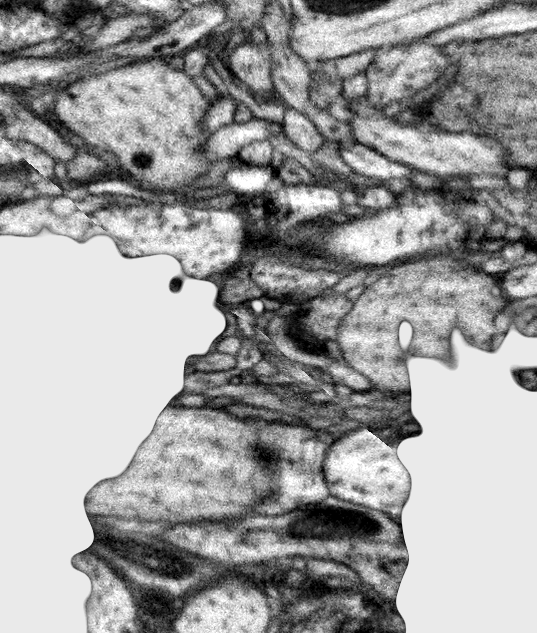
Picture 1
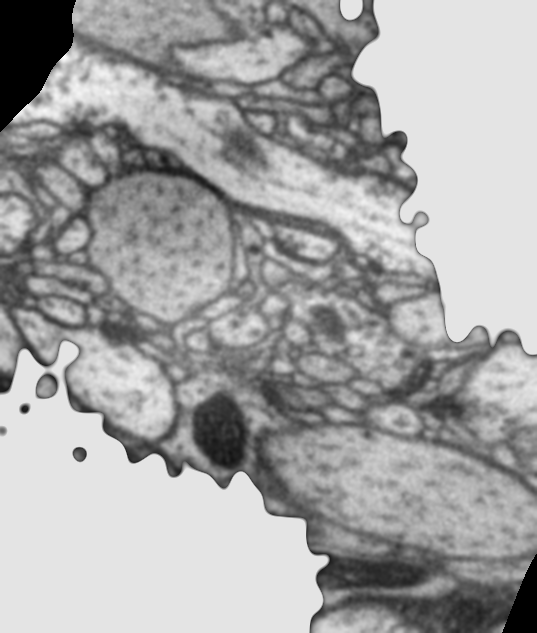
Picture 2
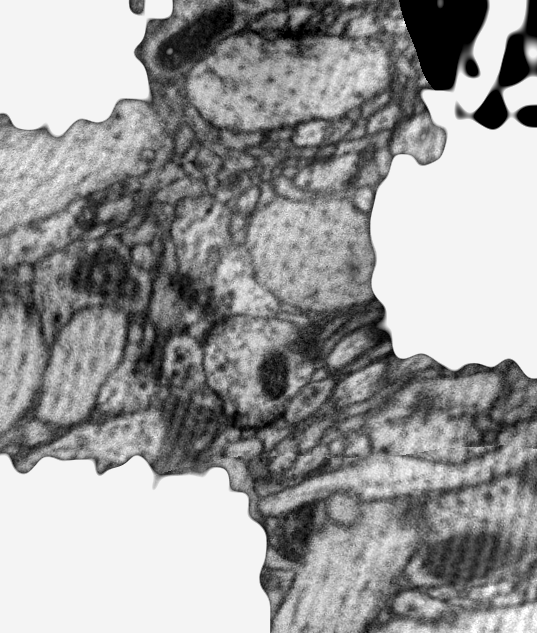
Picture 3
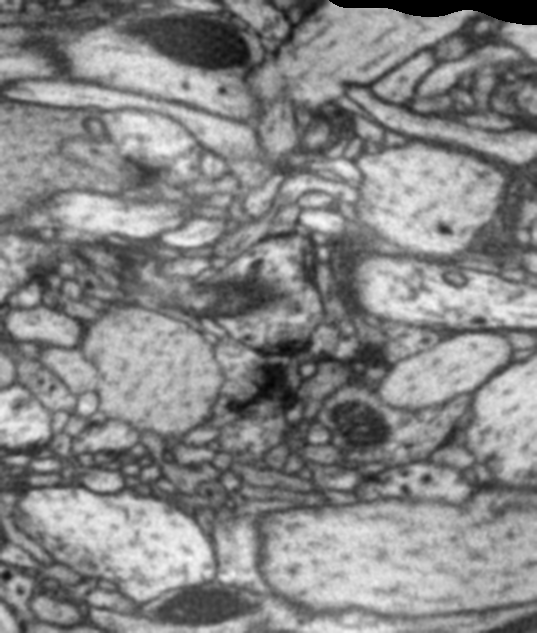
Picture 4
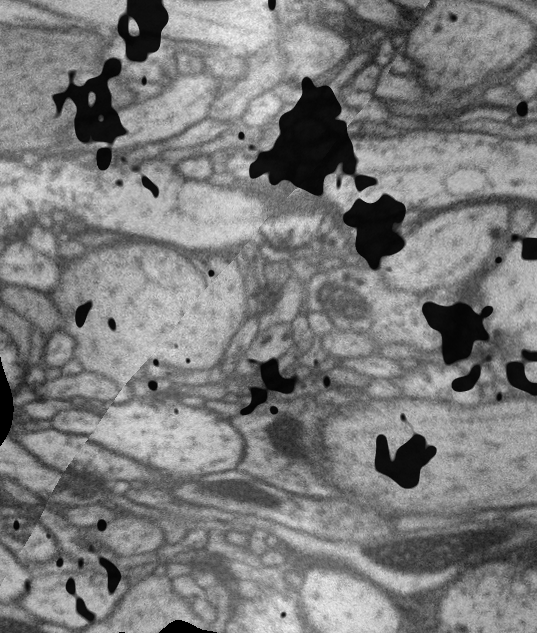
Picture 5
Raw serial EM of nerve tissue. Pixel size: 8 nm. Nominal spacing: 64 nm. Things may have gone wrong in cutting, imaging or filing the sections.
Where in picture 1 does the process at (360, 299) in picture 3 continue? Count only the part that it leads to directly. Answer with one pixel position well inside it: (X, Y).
(423, 319)

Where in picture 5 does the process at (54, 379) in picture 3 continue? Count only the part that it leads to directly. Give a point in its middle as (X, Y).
(454, 243)

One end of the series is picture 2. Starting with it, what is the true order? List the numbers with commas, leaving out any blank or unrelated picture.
2, 5, 1, 4, 3

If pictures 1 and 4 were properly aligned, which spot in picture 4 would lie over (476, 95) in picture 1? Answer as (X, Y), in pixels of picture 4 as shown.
(82, 157)

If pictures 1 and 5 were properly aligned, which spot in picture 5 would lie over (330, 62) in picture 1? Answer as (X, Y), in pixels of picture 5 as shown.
(220, 45)

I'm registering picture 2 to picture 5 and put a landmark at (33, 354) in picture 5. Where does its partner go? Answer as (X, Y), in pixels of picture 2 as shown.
(51, 232)

